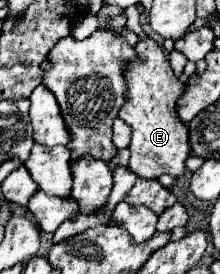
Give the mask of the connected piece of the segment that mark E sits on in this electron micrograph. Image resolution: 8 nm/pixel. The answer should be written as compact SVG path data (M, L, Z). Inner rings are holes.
M139 40L135 50L139 58L143 58L143 62L133 62L129 66L127 102L119 112L119 118L123 118L133 128L129 144L129 170L135 172L139 178L159 178L161 174L181 176L185 172L185 160L191 154L189 128L181 122L175 108L181 92L185 90L185 84L175 78L169 60L163 54L163 48L155 40Z

